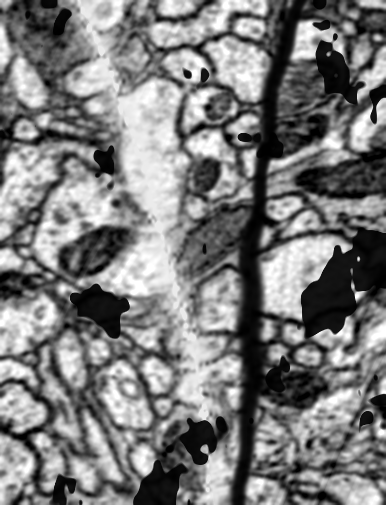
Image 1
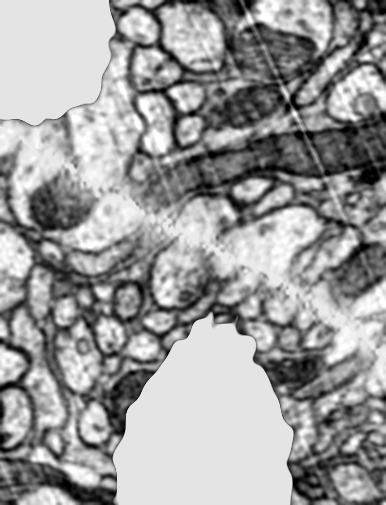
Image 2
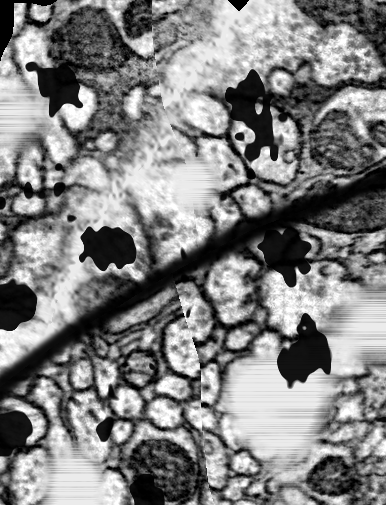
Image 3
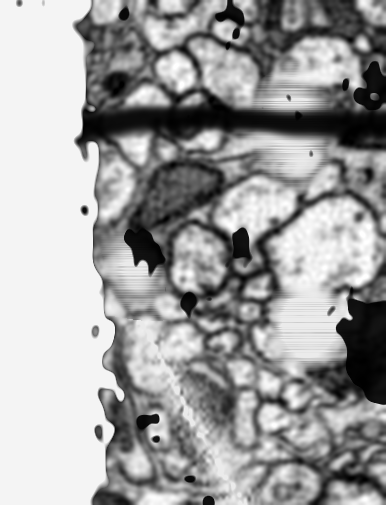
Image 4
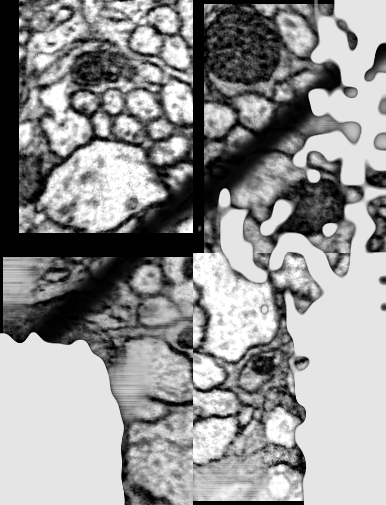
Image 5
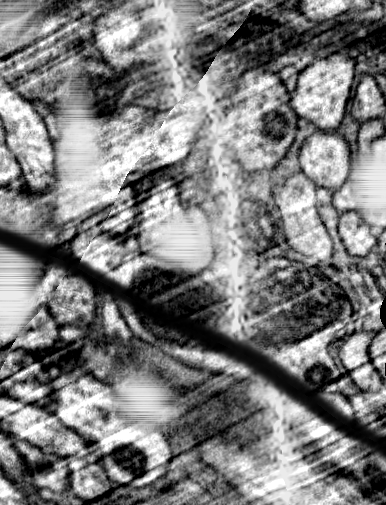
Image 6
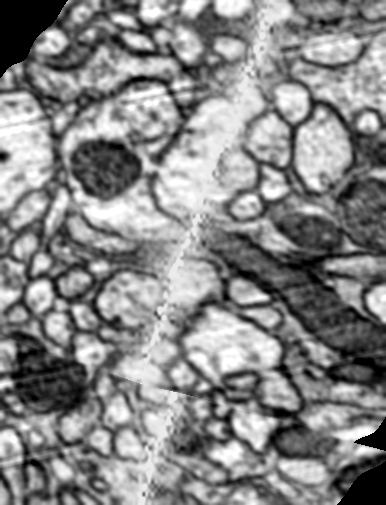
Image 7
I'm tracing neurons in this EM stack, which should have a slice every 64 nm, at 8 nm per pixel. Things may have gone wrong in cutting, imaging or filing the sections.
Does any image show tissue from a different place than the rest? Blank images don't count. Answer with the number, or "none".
6

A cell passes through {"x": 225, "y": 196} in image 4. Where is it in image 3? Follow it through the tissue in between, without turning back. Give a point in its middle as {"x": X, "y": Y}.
{"x": 232, "y": 288}

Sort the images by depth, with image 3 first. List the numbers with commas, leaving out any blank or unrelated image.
3, 7, 2, 5, 1, 4

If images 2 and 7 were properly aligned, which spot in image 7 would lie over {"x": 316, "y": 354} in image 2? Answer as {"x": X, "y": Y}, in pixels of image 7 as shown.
{"x": 211, "y": 440}

